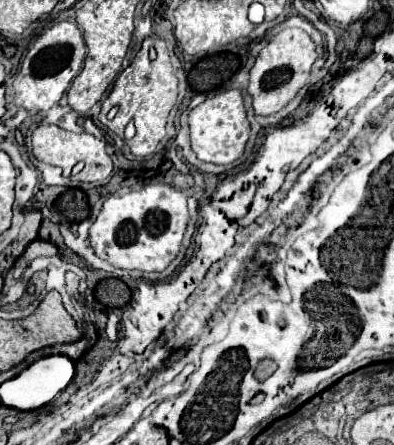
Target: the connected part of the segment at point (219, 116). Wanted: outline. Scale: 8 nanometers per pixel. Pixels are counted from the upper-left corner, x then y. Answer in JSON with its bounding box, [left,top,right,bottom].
[188,90,250,164]

